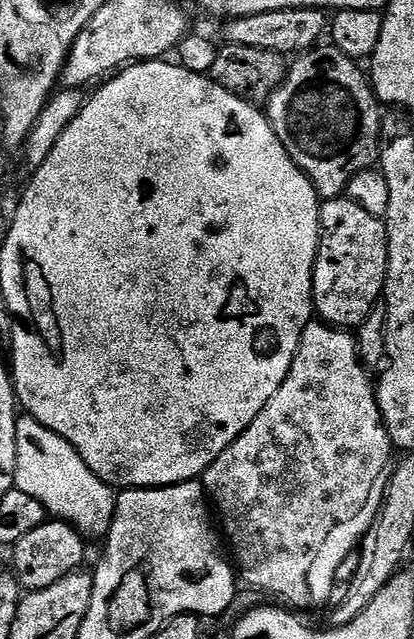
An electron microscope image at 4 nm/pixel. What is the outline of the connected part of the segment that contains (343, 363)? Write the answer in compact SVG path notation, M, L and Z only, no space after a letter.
M323 320L309 321L308 327L304 329L300 337L300 343L288 369L286 380L282 380L278 392L274 392L274 396L270 396L266 408L262 408L262 412L258 412L256 419L237 436L234 444L227 446L209 464L208 469L202 475L207 497L214 503L215 509L216 506L220 509L218 522L222 527L223 537L226 542L226 537L228 537L228 542L232 545L233 552L236 553L234 562L238 567L239 577L243 581L245 578L254 589L265 590L268 594L276 594L281 599L292 594L292 590L296 590L296 586L300 586L300 582L304 582L304 570L308 570L308 566L312 566L312 554L316 554L316 550L320 550L320 542L324 542L324 530L332 530L332 526L336 526L336 522L344 522L344 518L352 518L352 514L356 514L356 510L360 510L360 506L364 506L364 502L368 502L368 498L372 498L372 490L376 490L376 474L386 474L389 469L388 461L391 460L392 454L394 455L392 441L388 439L388 432L384 429L384 417L380 415L380 402L376 398L377 387L374 385L373 379L371 382L367 372L364 371L365 363L360 357L357 339L353 335L351 338L348 334L351 333L347 329L330 326Z

